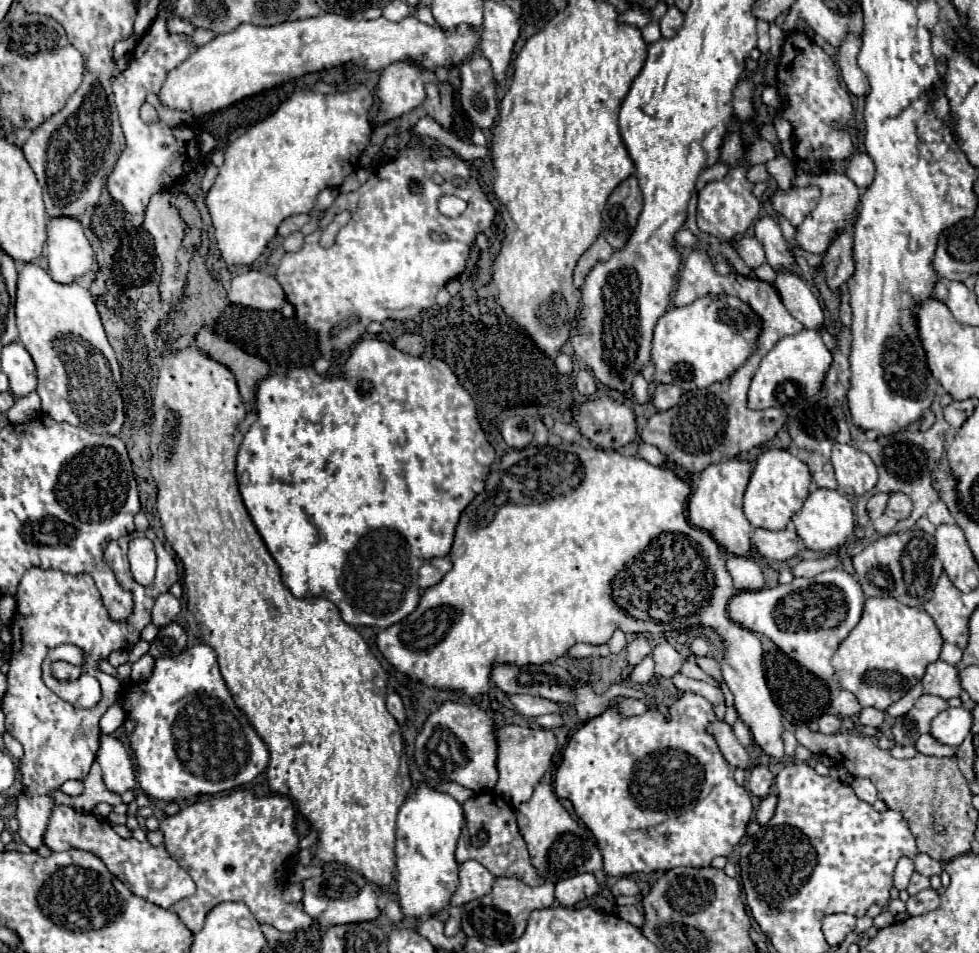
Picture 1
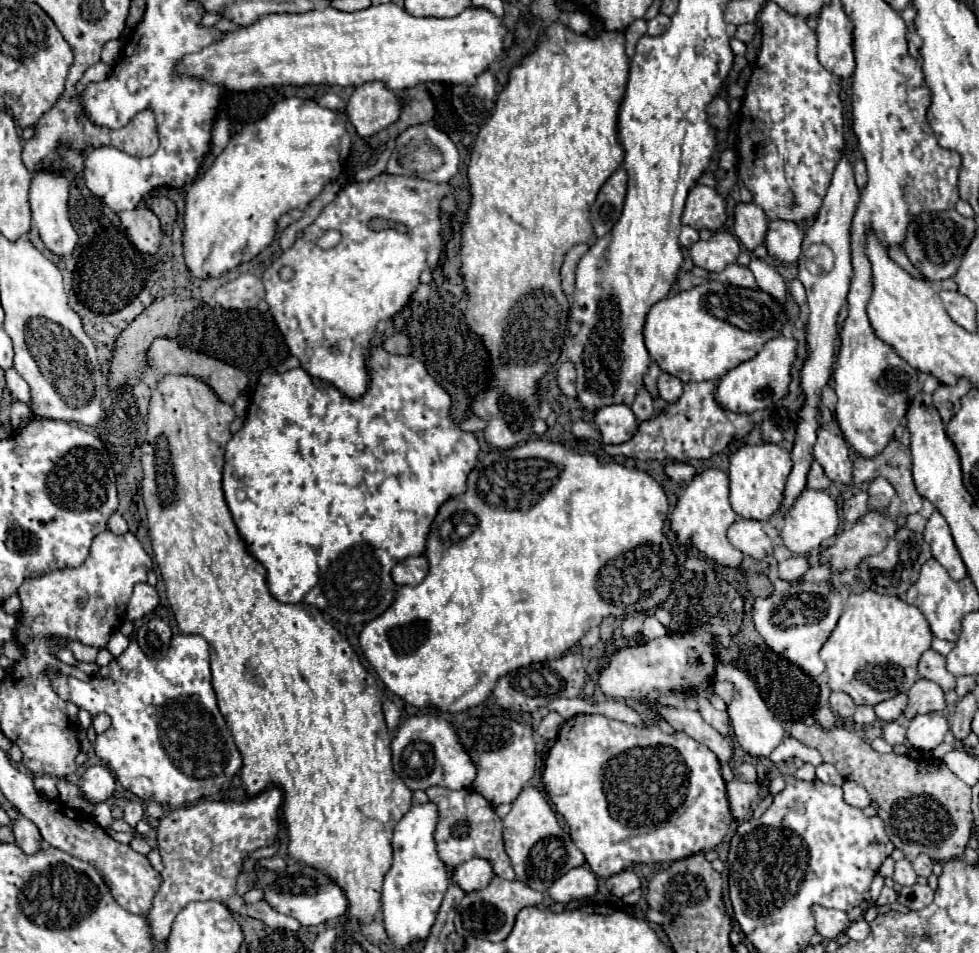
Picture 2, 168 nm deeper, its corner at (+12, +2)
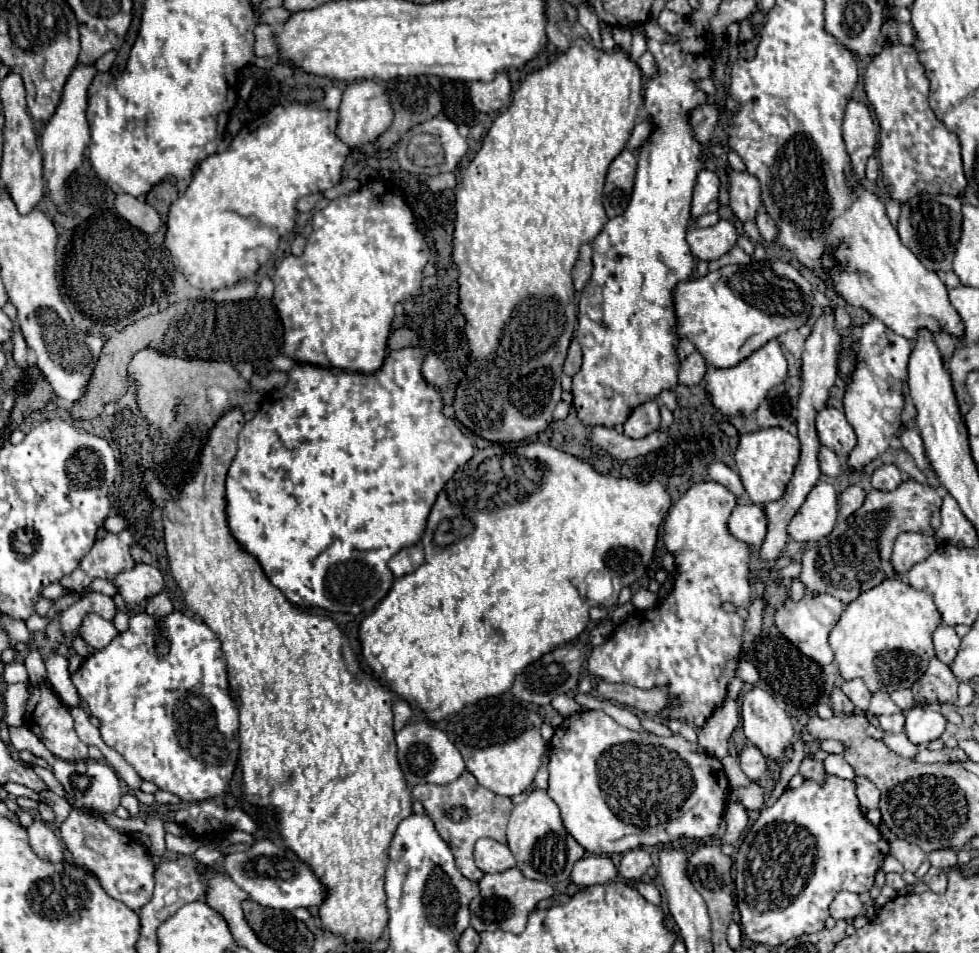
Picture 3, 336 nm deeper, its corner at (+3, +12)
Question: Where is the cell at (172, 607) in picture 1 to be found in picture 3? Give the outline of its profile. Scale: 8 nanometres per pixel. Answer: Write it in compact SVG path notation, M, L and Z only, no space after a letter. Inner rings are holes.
M137 564L135 568L117 574L115 584L119 586L123 600L133 606L159 594L163 590L163 576L155 566Z

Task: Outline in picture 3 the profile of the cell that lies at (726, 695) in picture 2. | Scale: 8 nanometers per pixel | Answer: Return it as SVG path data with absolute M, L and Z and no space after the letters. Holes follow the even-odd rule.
M741 660L737 666L737 678L741 678L745 684L755 684L759 680L759 672L757 668L749 662L749 660Z

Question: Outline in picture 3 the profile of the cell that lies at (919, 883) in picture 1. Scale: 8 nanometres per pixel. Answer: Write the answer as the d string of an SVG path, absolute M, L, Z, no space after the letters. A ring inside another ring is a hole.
M893 840L889 854L895 856L909 872L917 872L917 868L925 860L925 852L921 848L917 848L915 844L909 844L905 840Z

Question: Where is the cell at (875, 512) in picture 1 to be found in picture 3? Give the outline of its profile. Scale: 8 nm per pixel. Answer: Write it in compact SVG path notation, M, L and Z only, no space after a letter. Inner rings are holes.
M849 486L849 488L845 488L843 494L841 494L841 500L839 500L839 512L845 518L849 518L855 510L861 508L865 496L867 496L867 492L861 486Z

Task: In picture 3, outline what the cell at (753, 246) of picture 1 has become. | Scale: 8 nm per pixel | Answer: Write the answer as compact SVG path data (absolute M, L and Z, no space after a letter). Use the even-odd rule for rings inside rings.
M719 220L709 228L689 228L687 242L695 258L699 260L717 260L725 256L737 244L737 230L731 222Z

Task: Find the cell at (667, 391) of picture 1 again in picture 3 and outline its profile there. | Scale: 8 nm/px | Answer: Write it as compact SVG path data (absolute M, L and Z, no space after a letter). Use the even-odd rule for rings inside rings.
M693 352L693 354L689 354L681 362L681 368L679 368L679 384L681 386L697 386L703 380L705 372L707 372L705 360L701 358L699 352Z

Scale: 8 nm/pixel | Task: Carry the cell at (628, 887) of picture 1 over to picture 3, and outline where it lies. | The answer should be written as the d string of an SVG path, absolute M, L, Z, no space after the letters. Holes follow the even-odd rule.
M643 848L629 850L623 854L623 858L619 862L619 874L625 880L639 880L645 876L649 866L651 866L651 856Z

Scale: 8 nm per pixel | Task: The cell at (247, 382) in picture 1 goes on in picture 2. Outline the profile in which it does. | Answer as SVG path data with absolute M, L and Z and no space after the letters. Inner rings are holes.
M168 338L154 340L150 344L148 352L146 352L146 360L148 360L148 368L156 374L156 380L158 382L166 374L188 374L188 376L196 376L204 384L208 384L222 402L234 402L240 396L240 392L246 388L246 384L248 384L248 376L242 370L238 370L234 366L228 366L226 362L216 360L216 358L210 358L206 354L198 354L198 352L188 350L188 348L182 348L174 340L168 340Z

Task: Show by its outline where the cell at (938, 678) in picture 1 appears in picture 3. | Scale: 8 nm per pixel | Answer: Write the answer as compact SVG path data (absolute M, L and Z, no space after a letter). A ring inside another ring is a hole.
M939 626L933 632L933 644L935 644L935 656L945 662L947 666L953 664L957 652L959 652L959 642L961 638L955 634L951 626Z

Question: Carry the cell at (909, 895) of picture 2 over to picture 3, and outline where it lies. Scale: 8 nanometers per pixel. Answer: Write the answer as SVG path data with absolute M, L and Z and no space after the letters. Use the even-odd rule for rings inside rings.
M941 872L941 874L937 874L937 876L933 876L931 880L929 880L929 890L931 892L937 892L937 894L943 894L945 892L945 888L947 888L947 874L945 872Z

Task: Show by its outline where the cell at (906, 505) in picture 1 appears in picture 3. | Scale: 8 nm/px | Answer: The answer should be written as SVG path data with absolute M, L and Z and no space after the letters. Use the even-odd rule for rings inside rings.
M883 464L881 468L877 468L871 474L871 486L875 490L883 490L883 492L891 492L901 484L901 472L895 464Z

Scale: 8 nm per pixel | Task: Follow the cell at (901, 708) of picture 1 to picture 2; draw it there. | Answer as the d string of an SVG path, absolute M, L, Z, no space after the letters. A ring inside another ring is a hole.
M898 694L898 696L890 698L890 700L884 700L884 702L876 704L874 712L882 722L894 722L894 720L898 720L902 716L902 712L906 708L906 702L908 702L906 694Z

